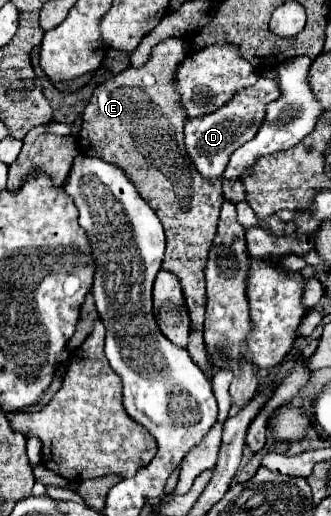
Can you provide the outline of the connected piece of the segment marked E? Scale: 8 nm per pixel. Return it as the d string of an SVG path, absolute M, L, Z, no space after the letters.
M169 38L153 48L153 54L145 66L127 68L97 86L93 90L91 102L83 112L83 128L77 146L81 154L99 156L123 168L131 182L137 186L139 194L157 212L167 236L163 270L169 270L179 278L189 306L191 334L187 352L207 374L207 378L211 378L203 344L203 270L225 198L221 190L223 178L203 178L187 158L183 142L183 126L187 122L187 116L183 114L183 106L179 106L179 92L173 84L175 70L179 68L179 62L183 62L187 52L189 48L185 40Z

